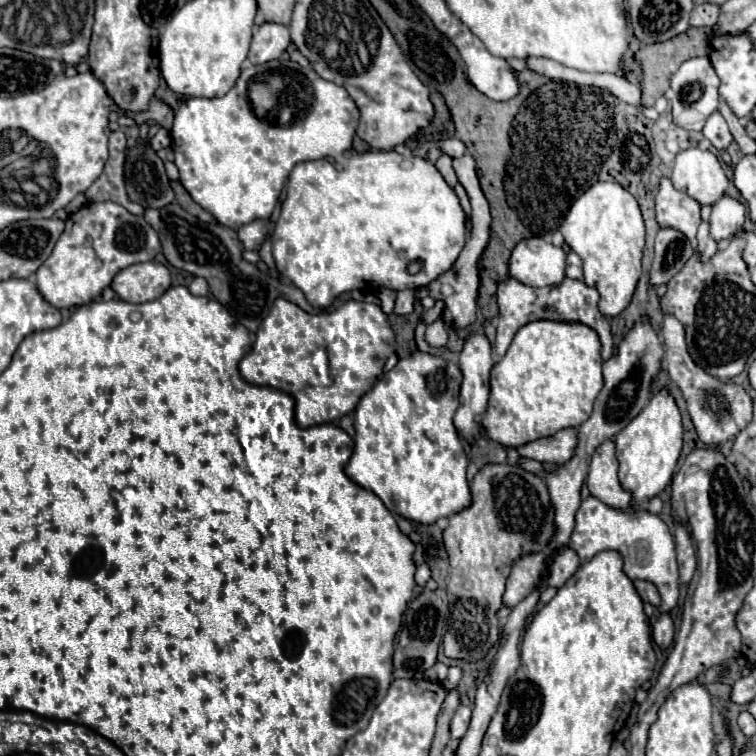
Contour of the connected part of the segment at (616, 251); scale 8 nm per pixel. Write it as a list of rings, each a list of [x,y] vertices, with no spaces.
[[[597,182],[573,202],[559,230],[571,250],[583,260],[585,284],[597,288],[601,294],[601,314],[617,316],[629,304],[642,274],[646,229],[633,194],[629,194],[619,182]]]

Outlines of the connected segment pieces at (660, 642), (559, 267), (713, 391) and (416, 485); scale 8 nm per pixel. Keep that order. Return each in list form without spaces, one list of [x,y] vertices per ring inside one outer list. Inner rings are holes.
[[[669,614],[657,616],[657,620],[653,624],[653,640],[655,640],[655,644],[661,650],[669,648],[671,642],[673,642],[673,634],[675,634],[675,626],[673,626],[673,620],[669,618]]]
[[[545,238],[521,240],[511,254],[509,274],[527,286],[551,286],[565,278],[565,252]]]
[[[665,316],[663,340],[665,340],[665,364],[669,376],[685,396],[689,416],[699,440],[707,446],[721,446],[733,436],[737,436],[751,422],[753,416],[753,400],[745,392],[745,388],[727,380],[719,380],[693,362],[685,342],[685,328],[681,326],[681,322],[677,322],[677,318]]]
[[[419,350],[413,352],[409,358],[401,358],[393,370],[385,372],[375,382],[375,386],[361,398],[361,402],[355,408],[355,450],[353,450],[353,454],[351,454],[351,458],[345,466],[345,474],[355,484],[359,484],[361,488],[377,494],[393,514],[397,514],[401,518],[407,518],[407,520],[421,522],[421,524],[433,524],[435,520],[439,520],[443,516],[451,516],[455,512],[461,512],[465,506],[469,506],[471,492],[469,492],[469,482],[467,482],[467,456],[465,456],[463,444],[461,444],[461,440],[455,432],[455,426],[453,426],[453,416],[459,408],[459,388],[461,388],[461,370],[453,362],[447,362],[441,356],[435,356],[435,354],[429,354],[429,352],[419,352]]]

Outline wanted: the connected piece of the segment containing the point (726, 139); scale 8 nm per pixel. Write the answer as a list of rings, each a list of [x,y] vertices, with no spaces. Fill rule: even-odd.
[[[719,112],[709,116],[709,120],[705,122],[705,128],[703,128],[703,134],[705,134],[705,138],[711,140],[711,144],[717,150],[727,150],[733,144],[733,136],[729,132],[729,126]]]

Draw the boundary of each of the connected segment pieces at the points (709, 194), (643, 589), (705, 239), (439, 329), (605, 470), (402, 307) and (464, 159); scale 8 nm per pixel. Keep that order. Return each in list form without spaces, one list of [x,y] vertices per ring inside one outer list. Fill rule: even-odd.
[[[687,148],[677,154],[671,182],[701,204],[715,204],[729,186],[717,156],[701,148]]]
[[[635,580],[635,588],[637,588],[639,596],[643,598],[643,602],[649,602],[649,604],[653,604],[655,608],[659,606],[661,598],[659,598],[659,592],[657,592],[657,588],[655,588],[651,582],[645,582],[645,580]]]
[[[703,222],[703,224],[699,226],[697,240],[699,240],[697,252],[699,252],[701,260],[707,260],[707,258],[711,258],[711,256],[717,252],[717,242],[715,242],[715,240],[711,238],[711,234],[709,234],[709,222]]]
[[[435,320],[433,324],[427,326],[425,330],[425,340],[431,348],[441,348],[447,344],[447,328],[443,326],[441,320]]]
[[[611,440],[603,442],[591,458],[587,476],[589,492],[609,508],[633,508],[633,496],[621,486],[617,472],[619,460],[615,456],[615,444]]]
[[[413,290],[399,292],[397,304],[395,304],[395,314],[409,314],[413,310],[413,302],[415,302],[415,292]]]
[[[463,154],[459,158],[453,158],[453,168],[457,172],[457,178],[459,182],[463,184],[463,188],[467,190],[467,196],[469,196],[469,202],[471,202],[471,234],[469,234],[469,240],[463,248],[463,252],[459,254],[453,270],[445,272],[441,278],[433,280],[429,286],[427,286],[427,292],[429,296],[433,296],[433,300],[441,300],[445,304],[443,308],[443,322],[447,328],[455,328],[455,330],[463,330],[471,324],[475,324],[477,320],[477,290],[479,290],[479,260],[483,256],[483,250],[489,242],[489,226],[491,226],[491,214],[489,214],[489,204],[481,192],[481,186],[479,186],[479,178],[477,178],[477,172],[475,172],[475,160],[473,156],[469,154]]]

